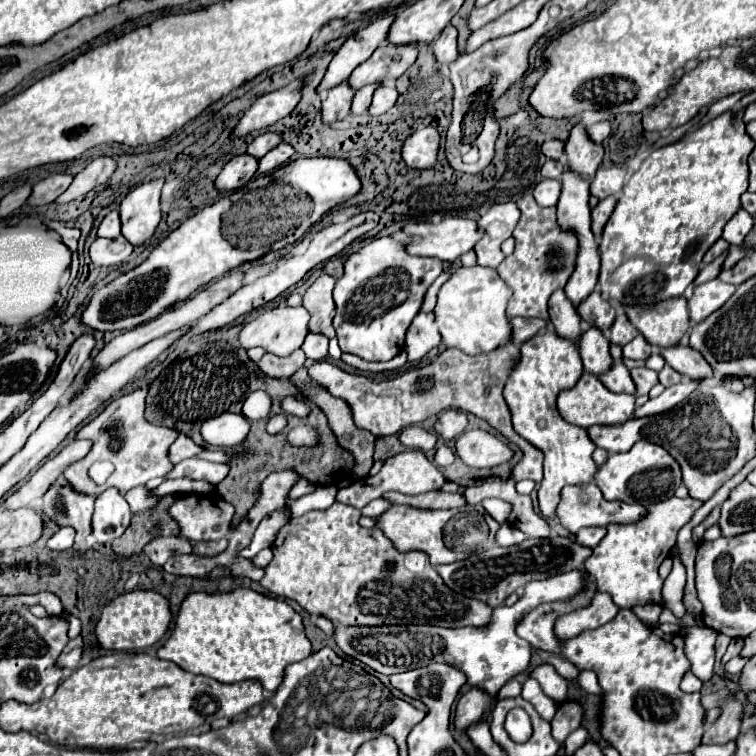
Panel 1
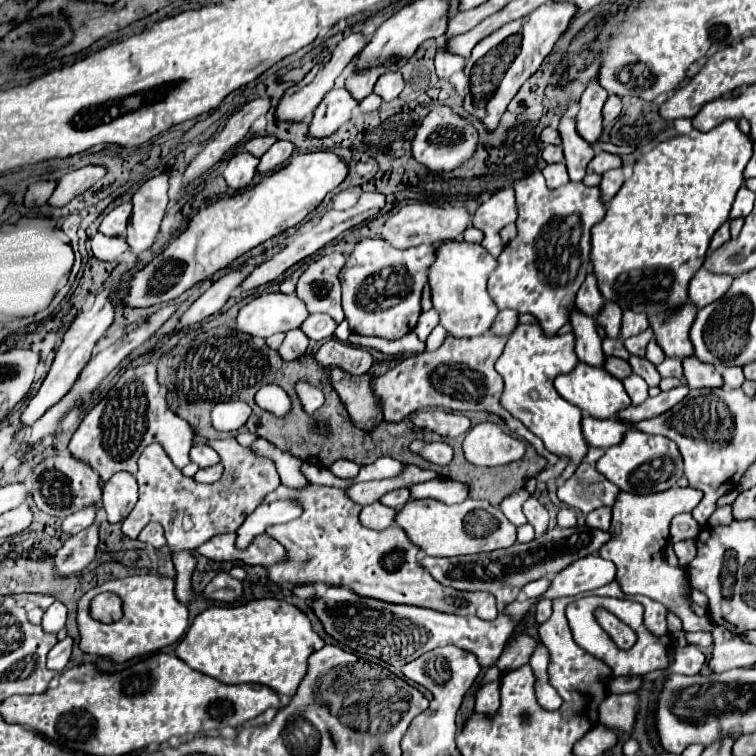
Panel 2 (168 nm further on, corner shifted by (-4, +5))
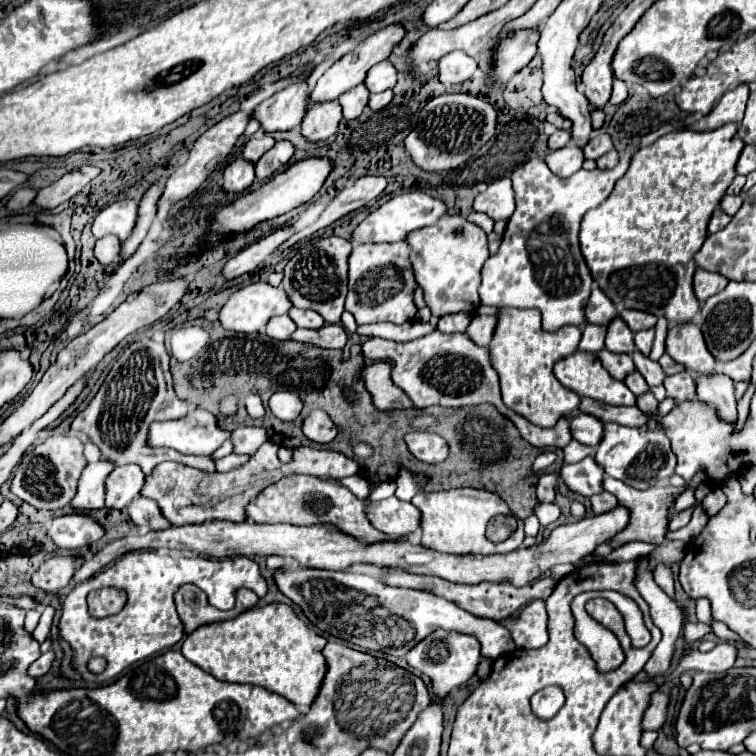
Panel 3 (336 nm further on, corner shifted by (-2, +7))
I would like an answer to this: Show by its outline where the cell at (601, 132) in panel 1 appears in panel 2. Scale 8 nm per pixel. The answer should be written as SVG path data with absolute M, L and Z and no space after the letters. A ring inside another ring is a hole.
M609 95L609 99L605 101L603 107L603 123L611 123L613 119L617 119L617 115L621 113L621 99L617 95Z

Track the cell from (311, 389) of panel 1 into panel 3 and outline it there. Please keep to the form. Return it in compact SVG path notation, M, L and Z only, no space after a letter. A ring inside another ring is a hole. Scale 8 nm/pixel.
M375 361L363 369L363 381L367 391L373 395L373 403L379 411L389 409L409 409L413 407L411 399L403 389L391 381L391 365L385 361Z

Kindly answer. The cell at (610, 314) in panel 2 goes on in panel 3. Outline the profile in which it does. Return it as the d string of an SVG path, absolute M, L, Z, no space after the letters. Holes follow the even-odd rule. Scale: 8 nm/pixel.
M621 317L613 319L611 325L607 327L607 337L605 337L605 349L611 353L633 353L633 333L631 329L623 323Z

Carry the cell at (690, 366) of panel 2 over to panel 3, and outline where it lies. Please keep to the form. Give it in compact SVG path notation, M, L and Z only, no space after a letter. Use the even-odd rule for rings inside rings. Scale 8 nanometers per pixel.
M699 375L697 377L697 397L699 401L711 405L719 419L727 423L737 421L737 399L733 381L727 375Z

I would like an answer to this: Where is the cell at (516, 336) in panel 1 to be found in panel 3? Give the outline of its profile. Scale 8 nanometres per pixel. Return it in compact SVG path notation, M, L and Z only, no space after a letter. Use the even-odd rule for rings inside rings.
M475 315L473 321L471 321L471 325L467 327L465 335L467 335L473 343L477 343L477 345L481 345L481 347L487 347L489 341L491 341L491 337L493 337L495 325L497 325L495 315Z

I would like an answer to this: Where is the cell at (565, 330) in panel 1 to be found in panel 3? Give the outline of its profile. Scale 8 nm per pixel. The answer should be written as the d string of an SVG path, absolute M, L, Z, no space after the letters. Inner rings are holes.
M601 349L597 353L597 357L601 359L601 363L609 371L609 375L615 377L615 379L621 379L623 381L623 377L627 377L627 373L635 371L635 365L631 361L631 355L617 355L617 353L611 353L607 349Z

